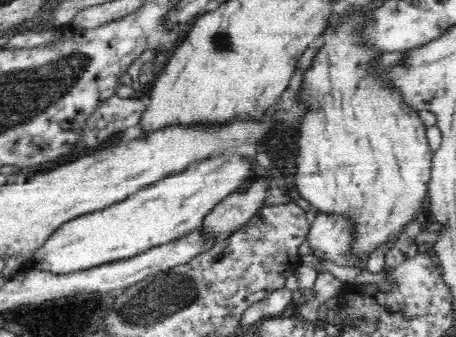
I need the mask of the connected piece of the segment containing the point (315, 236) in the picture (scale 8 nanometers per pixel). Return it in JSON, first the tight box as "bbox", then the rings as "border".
{"bbox":[306,213,366,269],"border":[[[318,213],[306,239],[312,256],[333,261],[336,265],[354,266],[358,269],[366,267],[366,261],[354,262],[355,256],[350,253],[353,225],[349,224],[347,217]]]}

